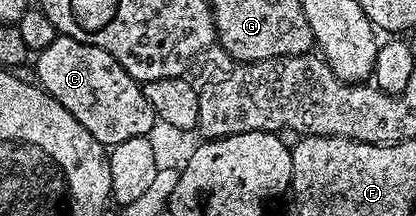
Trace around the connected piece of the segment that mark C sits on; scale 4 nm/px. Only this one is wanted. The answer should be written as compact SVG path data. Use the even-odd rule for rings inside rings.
M57 35L50 46L39 49L34 56L39 87L48 92L58 103L66 106L99 144L111 146L126 142L126 138L148 136L155 126L156 112L146 102L143 87L106 50L78 42L69 36Z

